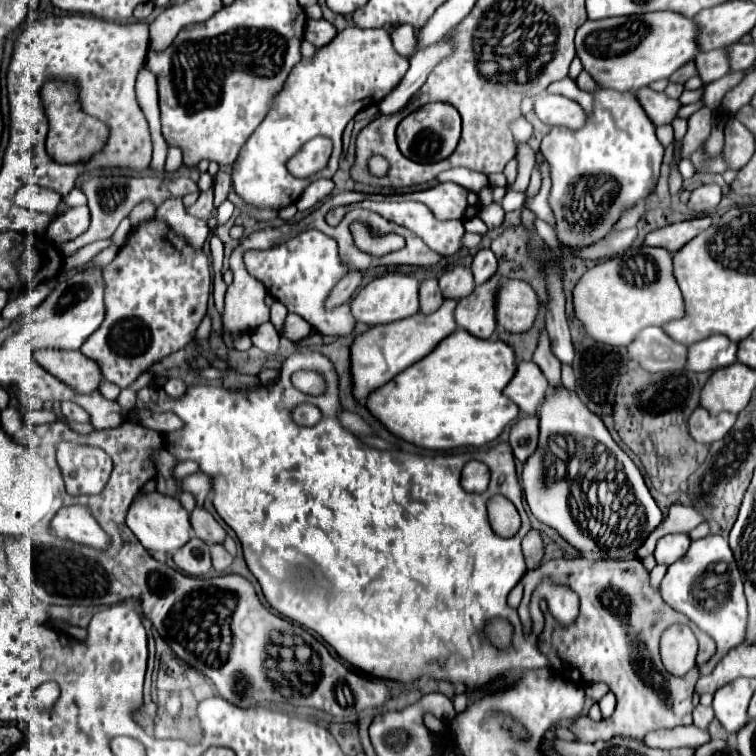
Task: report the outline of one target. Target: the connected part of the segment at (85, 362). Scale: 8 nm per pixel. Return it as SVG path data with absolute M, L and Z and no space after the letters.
M39 351L37 361L51 375L55 375L57 379L61 379L63 383L67 383L69 387L81 393L91 393L103 381L97 361L85 357L81 351L75 351L75 353Z

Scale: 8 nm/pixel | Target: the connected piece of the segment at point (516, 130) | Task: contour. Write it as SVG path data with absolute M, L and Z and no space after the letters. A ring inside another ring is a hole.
M519 119L515 125L513 125L513 135L519 137L519 139L529 139L533 133L533 127L527 119Z

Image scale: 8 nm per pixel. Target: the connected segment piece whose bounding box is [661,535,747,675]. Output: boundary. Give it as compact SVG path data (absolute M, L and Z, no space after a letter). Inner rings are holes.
M707 535L693 541L689 551L667 567L667 573L661 581L661 597L669 607L687 615L717 643L717 651L705 663L705 667L701 667L701 675L709 675L733 647L743 643L747 629L747 601L743 595L741 573L725 537Z

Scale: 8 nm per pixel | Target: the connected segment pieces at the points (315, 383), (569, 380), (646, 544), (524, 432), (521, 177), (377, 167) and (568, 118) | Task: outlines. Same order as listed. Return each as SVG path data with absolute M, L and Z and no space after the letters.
M315 371L295 373L293 385L295 385L297 389L301 389L303 393L309 393L309 395L319 395L319 393L323 393L323 389L325 389L325 383L323 383L321 375L317 375Z
M562 364L561 381L565 388L574 391L576 385L576 377L570 365Z
M671 505L667 517L661 521L661 525L643 541L643 545L637 549L637 557L643 559L647 555L651 555L655 551L657 541L663 535L669 533L689 533L693 527L697 527L703 521L703 517L699 517L699 513L695 513L693 507L689 505Z
M537 415L517 421L509 431L509 443L513 447L513 453L523 463L535 453L537 441L539 441L539 419L537 419Z
M515 141L515 159L517 159L517 165L519 165L519 171L517 171L517 181L507 187L507 189L515 189L515 191L525 191L527 185L529 185L529 177L531 177L531 171L533 171L533 165L535 165L535 151L529 147L529 143L523 143L523 141Z
M371 157L367 163L367 169L375 175L375 177L385 177L389 173L389 163L385 157Z
M543 93L535 99L535 113L543 123L547 123L551 127L581 129L587 119L587 115L579 103L575 103L567 97L549 95L549 93Z

